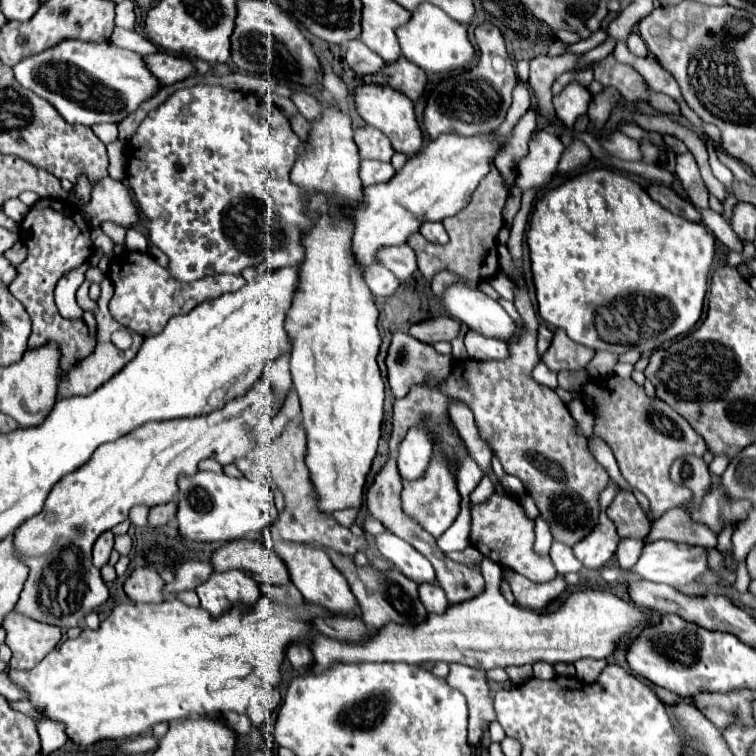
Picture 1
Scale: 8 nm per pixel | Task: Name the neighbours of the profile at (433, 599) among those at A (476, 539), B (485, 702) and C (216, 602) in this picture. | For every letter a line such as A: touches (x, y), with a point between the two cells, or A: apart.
A: apart
B: apart
C: apart

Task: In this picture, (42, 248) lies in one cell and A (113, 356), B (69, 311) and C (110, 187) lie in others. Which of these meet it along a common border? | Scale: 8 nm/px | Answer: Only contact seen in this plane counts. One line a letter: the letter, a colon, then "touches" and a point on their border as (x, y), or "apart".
A: touches (83, 359)
B: touches (54, 298)
C: touches (84, 218)

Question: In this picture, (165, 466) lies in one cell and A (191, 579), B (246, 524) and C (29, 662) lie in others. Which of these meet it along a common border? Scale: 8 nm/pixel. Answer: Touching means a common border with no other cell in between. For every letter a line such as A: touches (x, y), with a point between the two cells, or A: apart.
A: apart
B: touches (178, 480)
C: touches (38, 620)

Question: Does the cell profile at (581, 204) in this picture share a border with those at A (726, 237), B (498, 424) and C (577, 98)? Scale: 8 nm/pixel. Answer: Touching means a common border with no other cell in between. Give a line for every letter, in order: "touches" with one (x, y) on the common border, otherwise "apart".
A: touches (710, 231)
B: touches (529, 214)
C: apart

